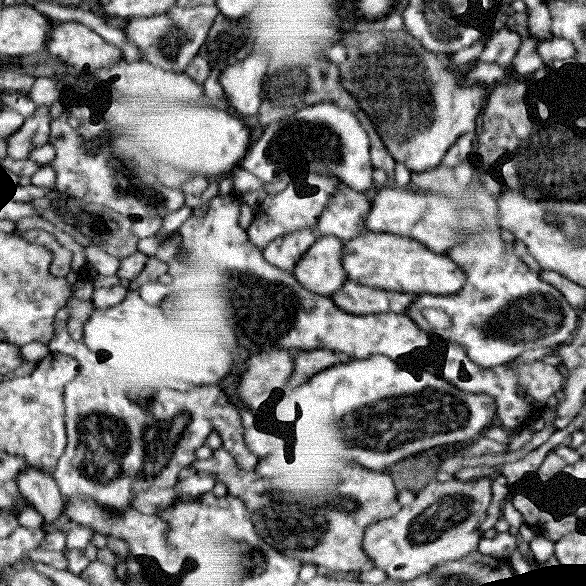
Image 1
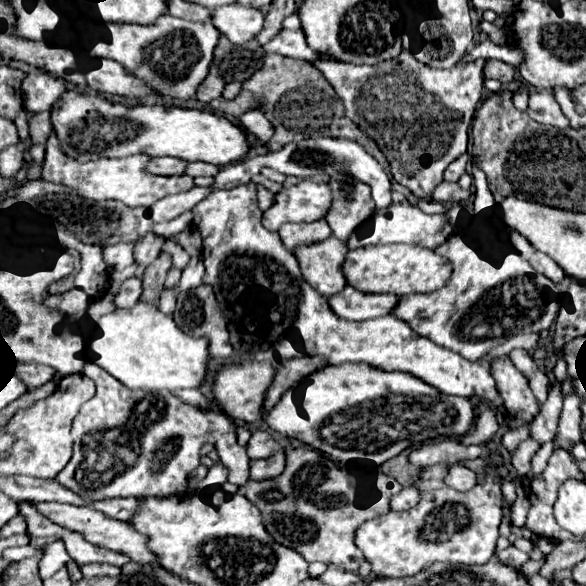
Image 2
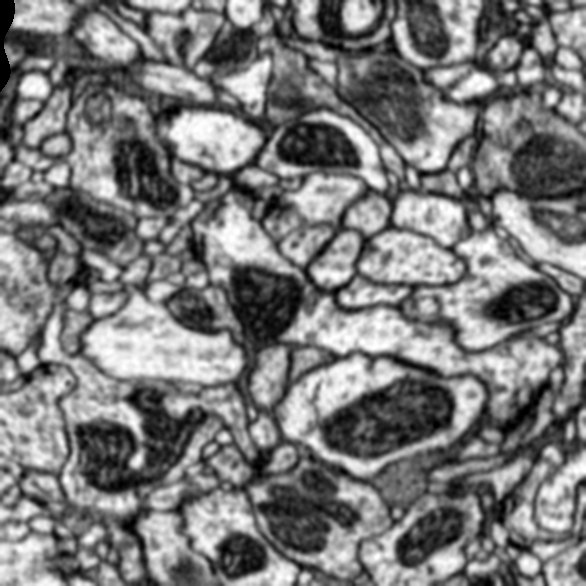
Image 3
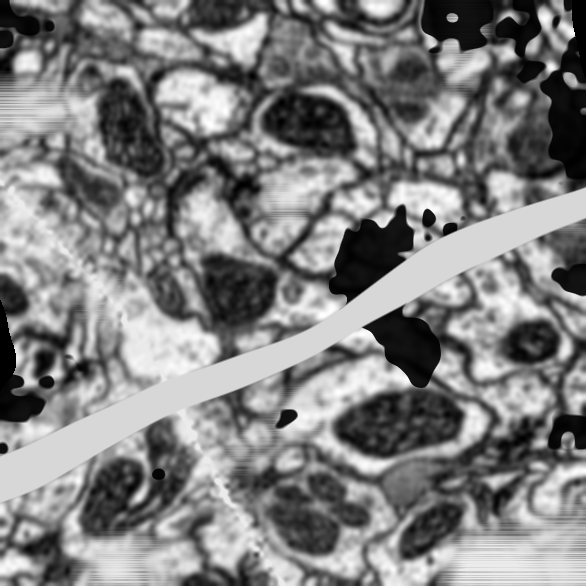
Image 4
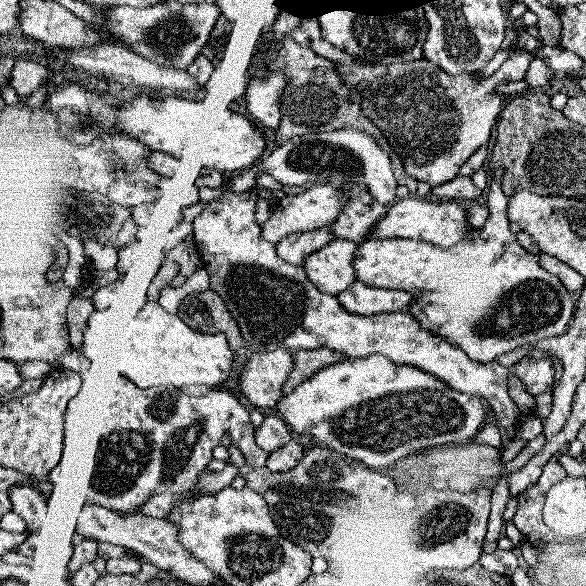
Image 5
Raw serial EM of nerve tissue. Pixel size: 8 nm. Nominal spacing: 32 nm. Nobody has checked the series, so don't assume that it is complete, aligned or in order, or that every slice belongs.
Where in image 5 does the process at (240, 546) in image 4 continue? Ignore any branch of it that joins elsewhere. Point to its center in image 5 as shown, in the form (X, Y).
(231, 534)

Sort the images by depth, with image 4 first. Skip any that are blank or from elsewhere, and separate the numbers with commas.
4, 3, 1, 5, 2

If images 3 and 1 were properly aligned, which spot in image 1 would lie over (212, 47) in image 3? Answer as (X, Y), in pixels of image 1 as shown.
(205, 43)

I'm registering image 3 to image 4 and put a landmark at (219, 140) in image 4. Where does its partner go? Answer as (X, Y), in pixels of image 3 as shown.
(243, 171)

